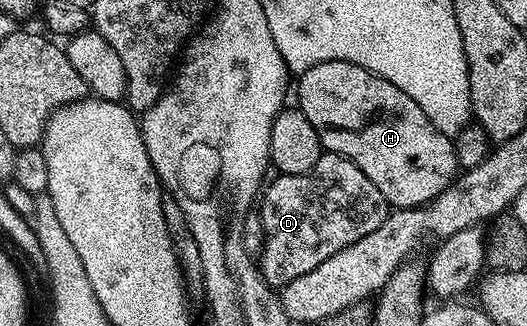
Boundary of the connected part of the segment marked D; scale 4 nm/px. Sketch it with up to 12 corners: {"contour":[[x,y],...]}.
{"contour":[[341,154],[280,174],[258,269],[283,288],[386,220]]}

